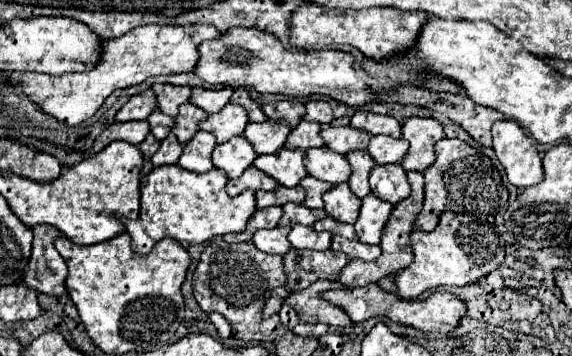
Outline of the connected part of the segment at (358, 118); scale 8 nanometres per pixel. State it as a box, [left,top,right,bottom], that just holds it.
[350,111,402,139]

